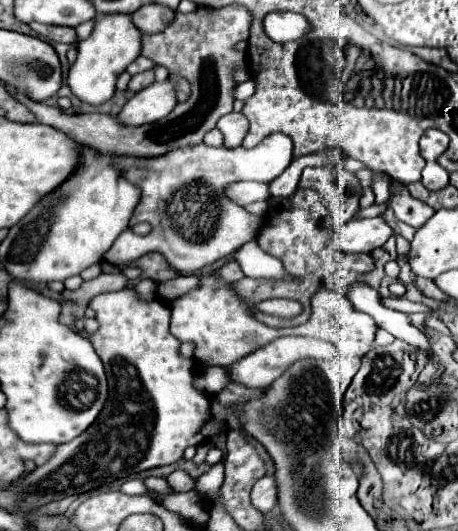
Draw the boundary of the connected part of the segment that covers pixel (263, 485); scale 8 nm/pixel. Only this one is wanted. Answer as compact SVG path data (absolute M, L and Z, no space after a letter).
M263 476L261 480L255 482L255 486L251 490L251 504L263 514L267 514L275 508L275 504L277 504L277 486L275 486L273 476Z

